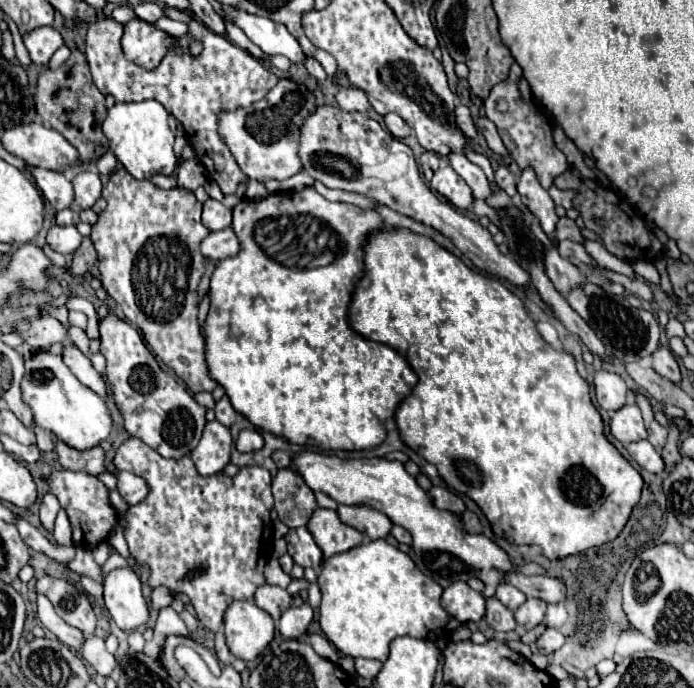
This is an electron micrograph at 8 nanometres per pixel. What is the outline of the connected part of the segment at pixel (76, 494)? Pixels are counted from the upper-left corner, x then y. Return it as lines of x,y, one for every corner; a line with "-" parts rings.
57,470
47,478
51,492
57,496
61,506
67,510
67,516
73,526
73,540
77,546
95,548
99,542
107,540
109,530
115,522
115,508
109,504
107,488
101,480
87,472
73,472
73,470

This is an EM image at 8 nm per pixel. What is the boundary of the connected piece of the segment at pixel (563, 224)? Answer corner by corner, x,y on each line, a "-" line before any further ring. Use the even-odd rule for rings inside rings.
563,216
559,222
557,222
557,232
555,232
555,238
557,240
573,240
573,242
579,242
583,244
583,234
581,234
581,228
575,224
575,220

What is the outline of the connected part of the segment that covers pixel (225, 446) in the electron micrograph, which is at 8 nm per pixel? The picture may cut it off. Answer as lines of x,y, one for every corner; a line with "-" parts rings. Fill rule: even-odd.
213,420
207,422
201,442
191,452
191,460
201,476
213,476
217,472
223,472
223,468
231,462
231,450
231,432
217,420

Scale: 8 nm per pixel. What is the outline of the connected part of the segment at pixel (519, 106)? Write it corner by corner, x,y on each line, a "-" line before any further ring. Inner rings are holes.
513,64
511,68
511,74
505,82
497,84
489,98
485,100
485,110
487,110
487,118
491,122
495,122
505,146
509,148
511,152
511,158
519,164
519,168
527,168
531,166
535,172
537,172
537,178
541,182
543,188
549,188
553,186
553,180
555,176
559,176
561,172
567,170
567,158
565,154
555,146
553,142
553,134
551,134
551,126
547,122
545,116
539,116
535,112
535,108
531,104
525,104
519,96
519,90
517,90
517,80
521,78
521,68
517,64
-
497,100
505,100
507,102
507,112
499,112
497,110

